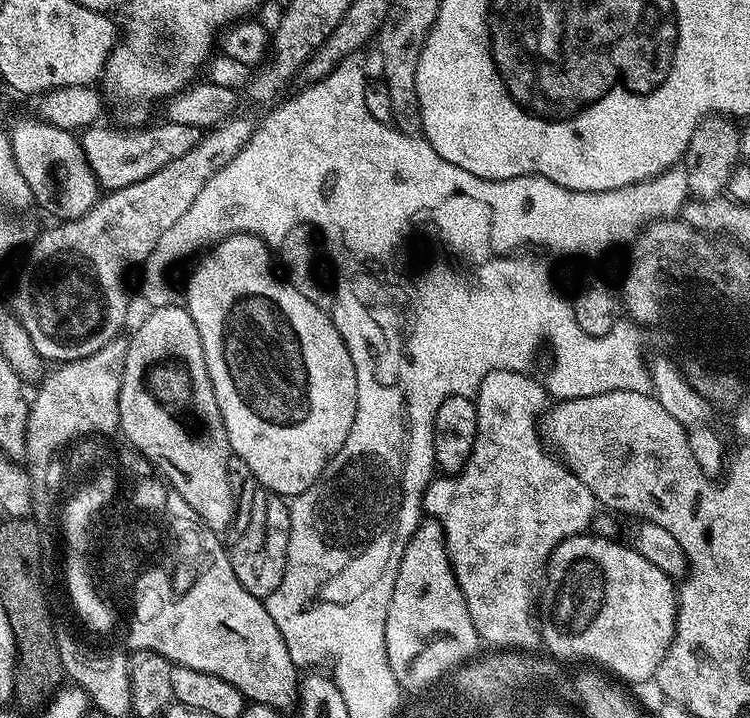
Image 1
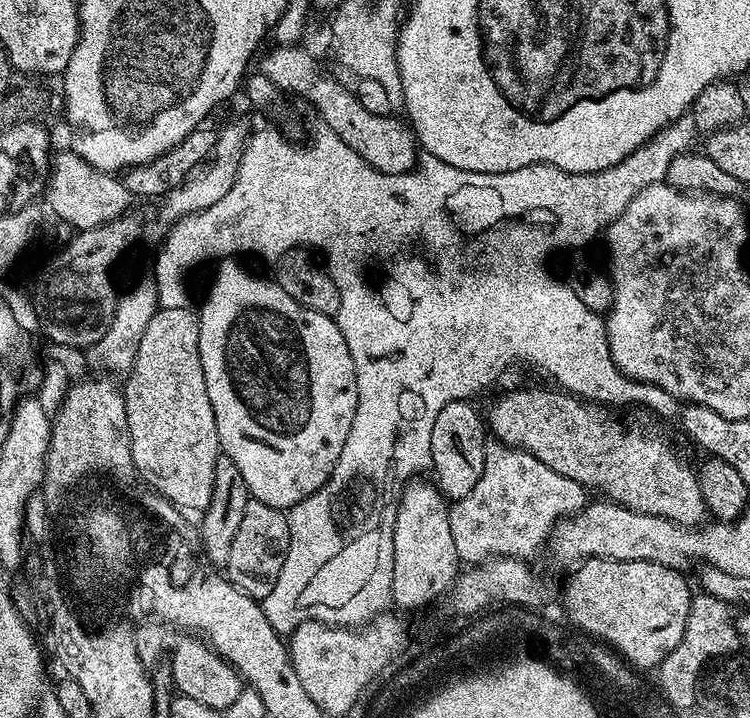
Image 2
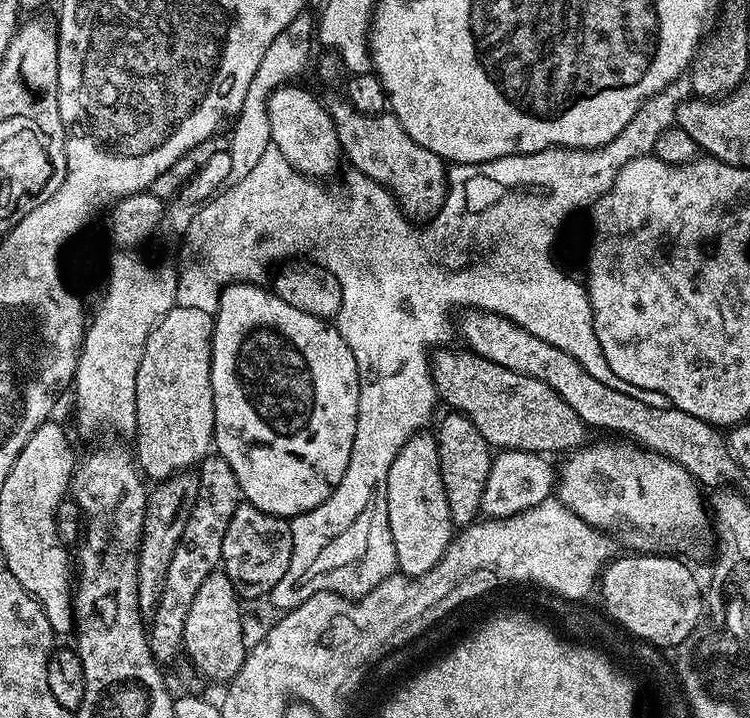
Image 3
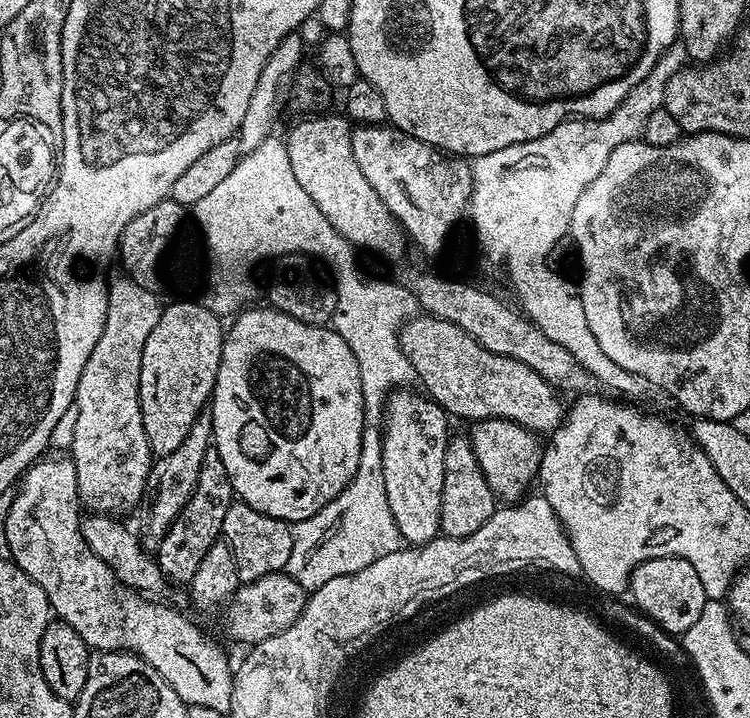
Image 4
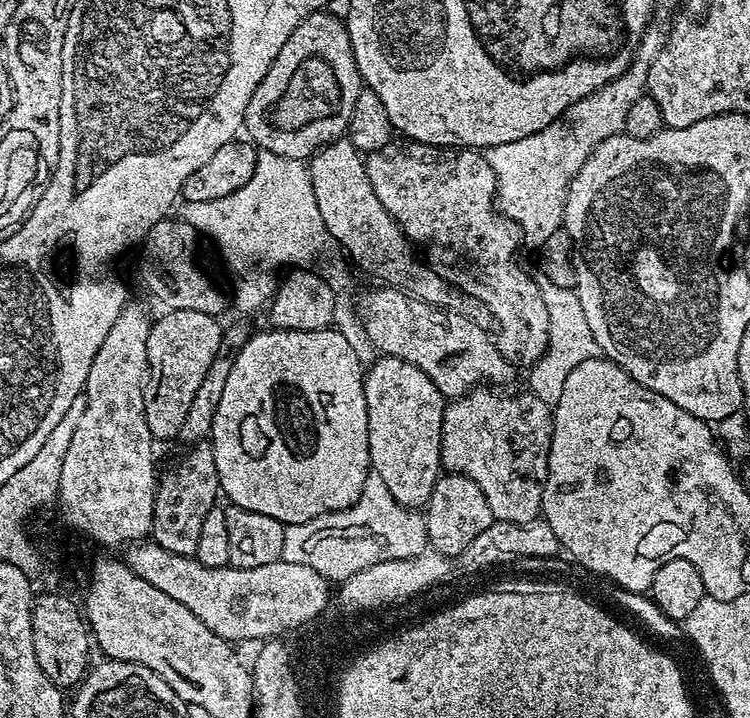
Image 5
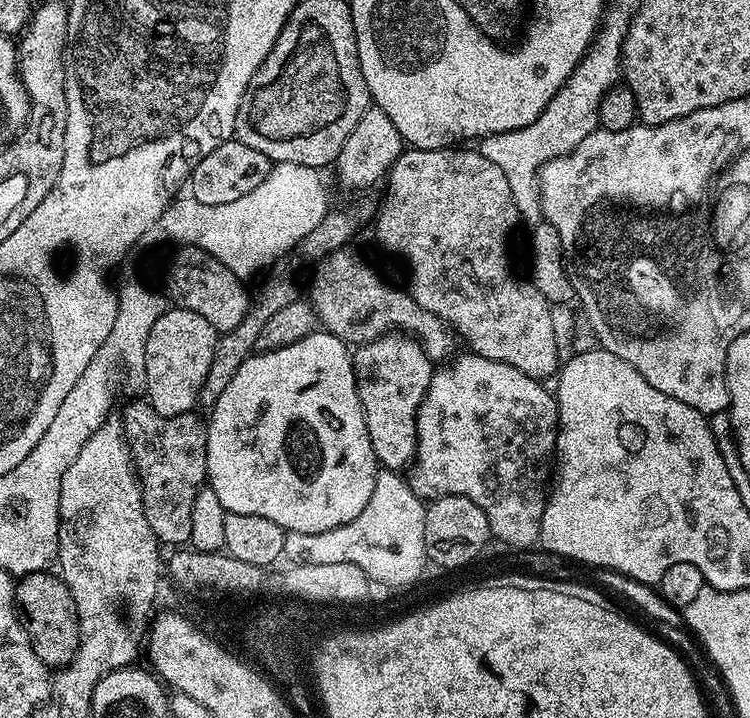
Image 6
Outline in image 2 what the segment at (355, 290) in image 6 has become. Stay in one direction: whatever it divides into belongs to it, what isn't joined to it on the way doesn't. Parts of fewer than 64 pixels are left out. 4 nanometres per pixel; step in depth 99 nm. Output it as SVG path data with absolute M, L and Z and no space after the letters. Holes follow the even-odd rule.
M516 388L505 396L500 396L486 412L486 424L497 441L521 448L538 462L546 462L550 470L558 470L566 478L574 478L585 489L597 488L609 501L628 507L642 514L660 515L674 523L699 525L705 519L706 509L696 472L680 460L672 444L656 428L643 428L640 424L623 424L615 416L613 409L595 402L588 403L563 390L551 392L548 388Z

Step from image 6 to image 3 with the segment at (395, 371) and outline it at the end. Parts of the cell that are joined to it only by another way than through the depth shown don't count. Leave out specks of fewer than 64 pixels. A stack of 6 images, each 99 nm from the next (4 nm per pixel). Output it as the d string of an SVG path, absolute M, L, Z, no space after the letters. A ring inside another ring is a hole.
M431 431L417 432L406 442L406 446L402 446L402 450L398 450L390 466L390 474L386 478L386 510L390 518L390 534L394 538L397 569L405 576L424 576L440 561L442 554L454 539L450 502L446 502L446 486L442 486L436 438Z

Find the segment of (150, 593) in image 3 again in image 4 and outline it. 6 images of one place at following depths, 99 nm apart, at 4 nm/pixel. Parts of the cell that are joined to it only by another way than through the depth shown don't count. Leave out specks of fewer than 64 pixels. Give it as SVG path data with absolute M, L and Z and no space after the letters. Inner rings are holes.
M205 408L194 420L186 439L171 454L157 457L150 474L147 476L146 486L136 507L139 539L145 548L152 552L160 547L161 540L168 532L169 526L176 521L178 514L184 509L186 502L192 496L197 486L198 474L201 472L202 462L212 444L213 416L211 409Z

